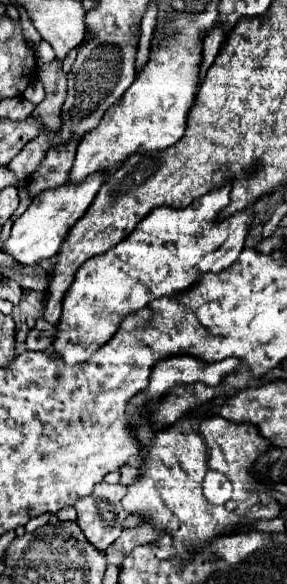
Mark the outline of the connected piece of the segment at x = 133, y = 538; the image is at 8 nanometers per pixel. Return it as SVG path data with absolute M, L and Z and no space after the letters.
M140 524L136 528L124 528L120 538L110 546L110 550L106 550L106 558L108 558L108 564L114 564L114 566L120 566L122 560L140 544L144 542L154 542L156 540L156 534L152 530L150 524Z

